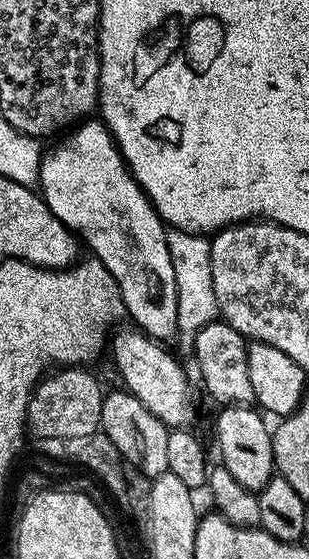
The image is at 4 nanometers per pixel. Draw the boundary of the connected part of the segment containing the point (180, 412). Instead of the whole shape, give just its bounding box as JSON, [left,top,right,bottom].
[113,327,194,427]

